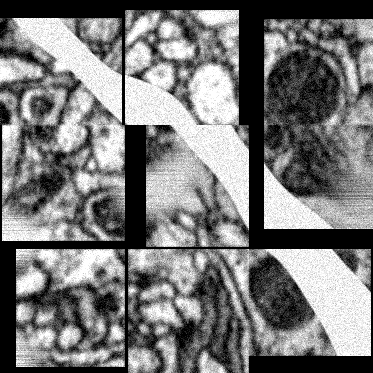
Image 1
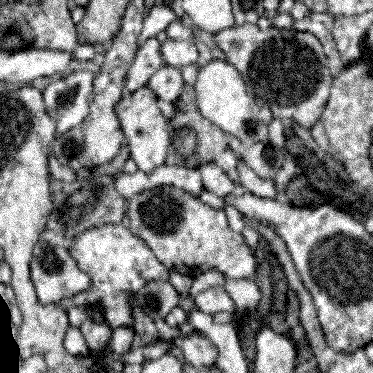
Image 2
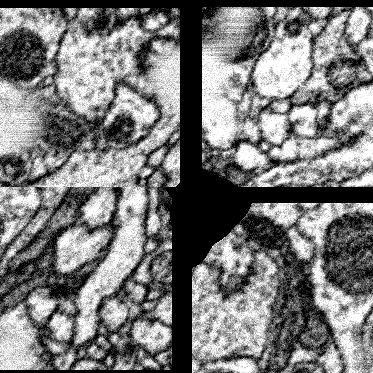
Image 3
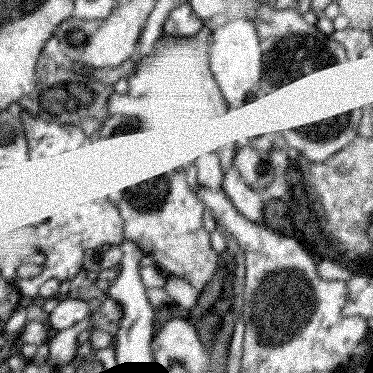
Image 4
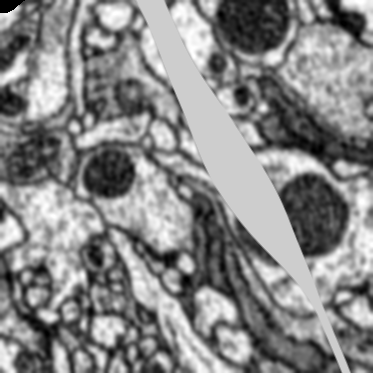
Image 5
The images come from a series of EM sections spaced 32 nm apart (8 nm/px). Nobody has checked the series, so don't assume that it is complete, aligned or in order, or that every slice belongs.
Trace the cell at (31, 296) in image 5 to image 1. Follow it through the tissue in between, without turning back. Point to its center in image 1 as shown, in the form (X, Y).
(44, 339)

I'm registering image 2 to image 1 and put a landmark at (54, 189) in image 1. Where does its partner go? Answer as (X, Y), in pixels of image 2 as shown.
(94, 200)

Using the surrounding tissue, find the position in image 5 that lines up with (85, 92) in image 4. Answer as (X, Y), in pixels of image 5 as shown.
(43, 147)

